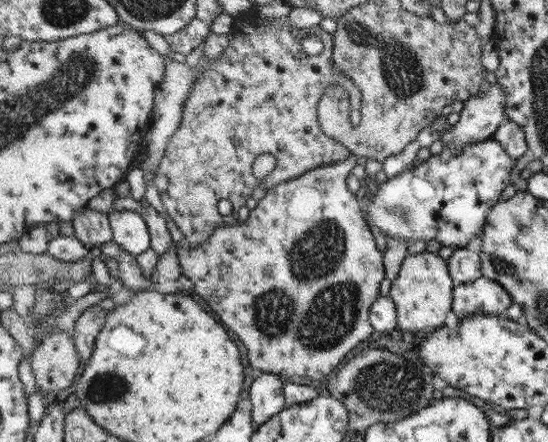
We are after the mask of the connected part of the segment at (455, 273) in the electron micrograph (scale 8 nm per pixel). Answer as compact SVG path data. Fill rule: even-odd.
M457 248L447 263L454 285L468 283L482 276L481 259L477 248Z

